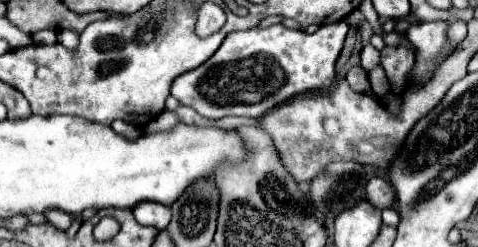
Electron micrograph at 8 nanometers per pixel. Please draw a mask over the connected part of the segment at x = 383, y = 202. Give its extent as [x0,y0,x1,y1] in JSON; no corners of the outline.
[365,178,394,208]

